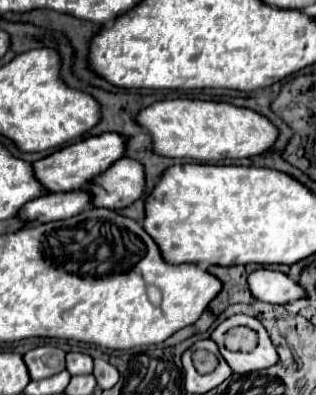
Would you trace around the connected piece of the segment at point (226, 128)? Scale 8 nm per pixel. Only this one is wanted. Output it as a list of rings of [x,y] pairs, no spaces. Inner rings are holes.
[[[161,100],[143,108],[137,114],[137,124],[151,136],[155,154],[167,158],[191,158],[199,162],[251,158],[269,150],[277,138],[277,128],[265,116],[227,102],[209,100]]]

